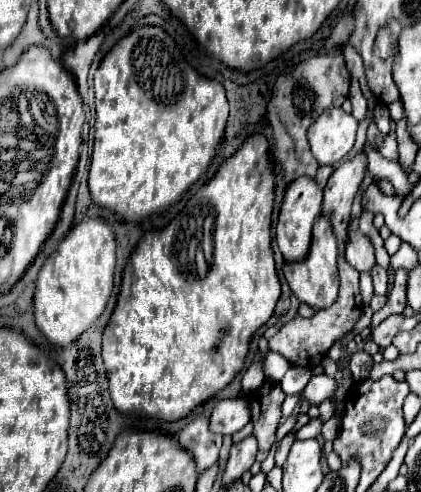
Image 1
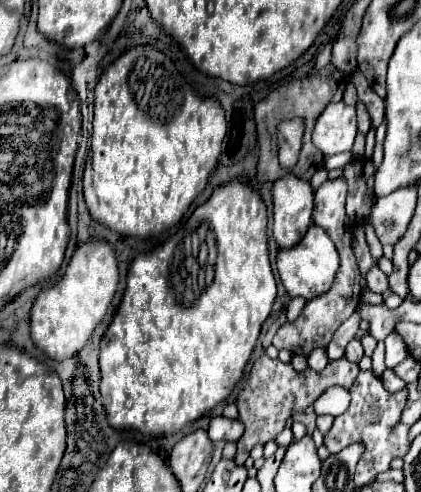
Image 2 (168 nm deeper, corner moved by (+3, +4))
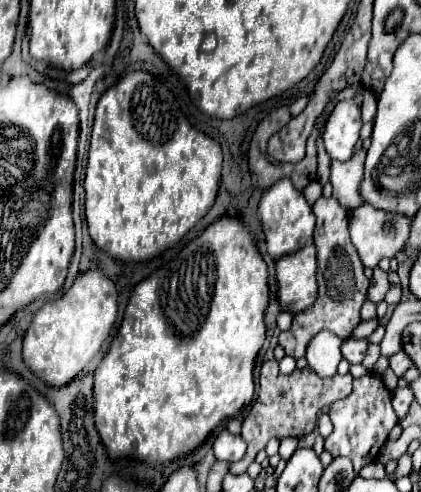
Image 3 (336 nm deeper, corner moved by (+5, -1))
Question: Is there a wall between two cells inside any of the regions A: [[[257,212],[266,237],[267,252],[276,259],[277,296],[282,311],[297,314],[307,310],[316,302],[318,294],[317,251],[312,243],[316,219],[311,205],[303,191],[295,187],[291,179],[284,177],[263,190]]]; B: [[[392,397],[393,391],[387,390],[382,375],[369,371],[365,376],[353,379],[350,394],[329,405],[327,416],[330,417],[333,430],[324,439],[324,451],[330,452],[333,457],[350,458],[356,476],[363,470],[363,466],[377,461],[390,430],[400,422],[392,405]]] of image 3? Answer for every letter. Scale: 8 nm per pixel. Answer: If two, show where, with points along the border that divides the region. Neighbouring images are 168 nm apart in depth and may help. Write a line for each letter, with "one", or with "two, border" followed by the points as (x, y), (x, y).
A: two, border (311, 242), (306, 242), (294, 252), (286, 253), (276, 259)
B: one

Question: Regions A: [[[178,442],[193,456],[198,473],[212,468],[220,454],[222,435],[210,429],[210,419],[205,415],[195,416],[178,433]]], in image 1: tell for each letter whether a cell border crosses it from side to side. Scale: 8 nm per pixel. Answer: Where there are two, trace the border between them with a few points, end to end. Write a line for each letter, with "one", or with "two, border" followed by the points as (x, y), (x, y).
A: one

